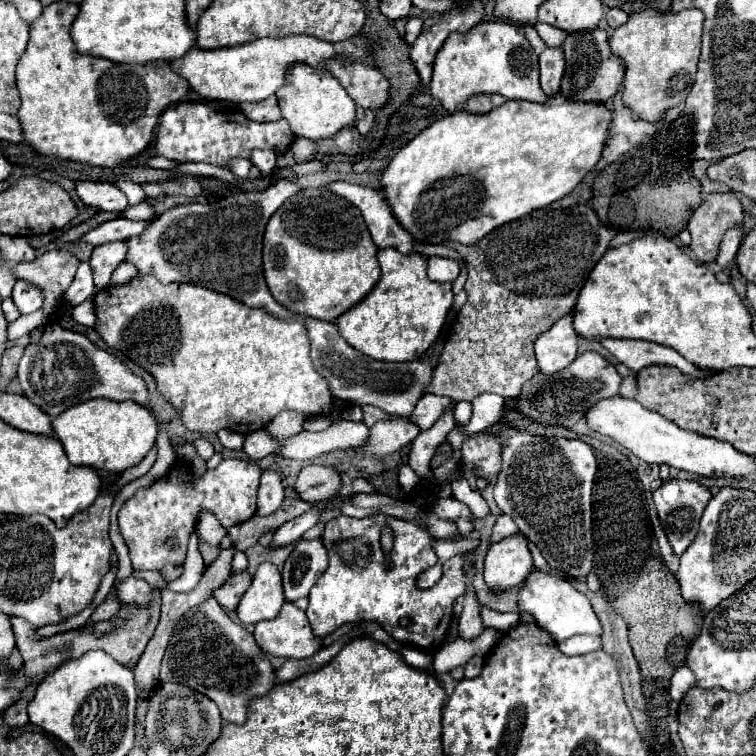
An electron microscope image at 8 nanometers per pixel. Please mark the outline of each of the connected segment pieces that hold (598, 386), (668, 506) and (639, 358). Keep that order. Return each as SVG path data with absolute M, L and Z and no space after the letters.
M585 352L577 356L563 372L555 376L543 376L541 372L535 374L527 384L523 384L523 392L513 398L515 400L515 410L543 426L565 426L569 428L571 424L579 422L585 418L587 408L591 404L597 404L603 398L611 398L619 392L621 376L611 366L601 354L597 352Z
M667 480L661 484L659 490L653 492L653 502L655 502L657 514L659 514L661 526L677 556L681 556L685 552L685 548L695 540L695 536L699 532L701 514L709 500L711 500L711 492L705 486L701 486L699 482L691 482L691 480Z
M599 340L621 364L629 366L633 372L639 372L645 366L651 364L667 364L667 366L677 366L681 372L697 378L697 376L707 376L713 372L701 372L693 364L689 364L679 352L673 348L655 344L655 342L645 342L645 340Z

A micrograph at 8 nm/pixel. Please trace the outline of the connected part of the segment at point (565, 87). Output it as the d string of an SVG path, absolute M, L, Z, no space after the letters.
M595 28L589 32L567 34L563 50L565 50L567 68L565 68L565 76L561 80L561 94L565 98L569 98L571 102L605 104L617 94L619 86L623 84L625 64L623 64L623 60L619 60L619 56L611 54L605 30Z

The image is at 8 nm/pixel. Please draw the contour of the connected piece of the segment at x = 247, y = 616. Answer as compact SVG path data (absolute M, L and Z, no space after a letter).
M263 562L255 576L251 588L243 594L237 606L237 618L241 624L257 624L261 620L271 620L279 614L283 600L281 572L273 562Z

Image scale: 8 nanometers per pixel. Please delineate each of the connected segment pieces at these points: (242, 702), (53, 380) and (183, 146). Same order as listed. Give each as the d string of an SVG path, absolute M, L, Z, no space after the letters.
M209 596L203 604L191 608L173 628L167 652L161 664L161 682L177 682L213 700L225 722L243 724L247 704L255 696L263 696L275 684L273 666L255 644L253 634L245 626L235 624L219 602Z
M55 322L45 326L39 342L33 342L25 348L25 354L19 360L17 378L21 382L25 396L51 418L75 406L77 400L85 402L91 398L111 398L117 402L133 400L149 408L143 378L135 376L125 364L121 364L105 350L99 350L83 334L61 328Z
M179 102L169 106L159 120L157 132L157 152L169 160L177 162L209 162L217 166L227 166L235 156L249 158L251 150L273 150L281 152L289 148L295 140L289 124L285 120L277 122L253 122L239 110L219 112L207 102Z

